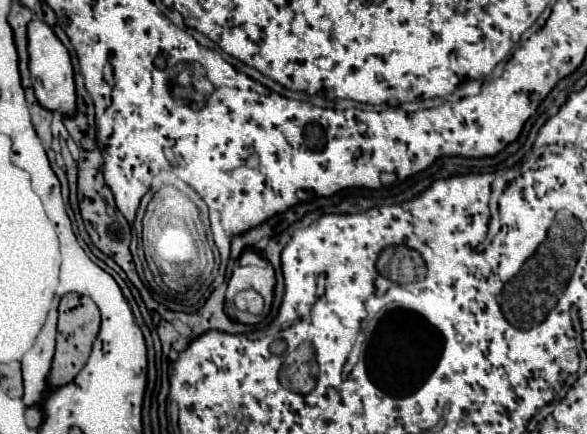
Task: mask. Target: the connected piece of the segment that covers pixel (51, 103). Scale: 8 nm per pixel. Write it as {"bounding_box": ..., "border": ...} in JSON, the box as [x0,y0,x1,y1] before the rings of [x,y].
{"bounding_box":[29,20,75,116],"border":[[[33,20],[29,22],[29,70],[31,70],[31,82],[35,88],[35,98],[43,108],[49,112],[57,112],[61,116],[75,116],[75,82],[73,82],[73,66],[71,56],[67,48],[61,44],[61,40],[53,34],[53,30],[41,22]]]}

